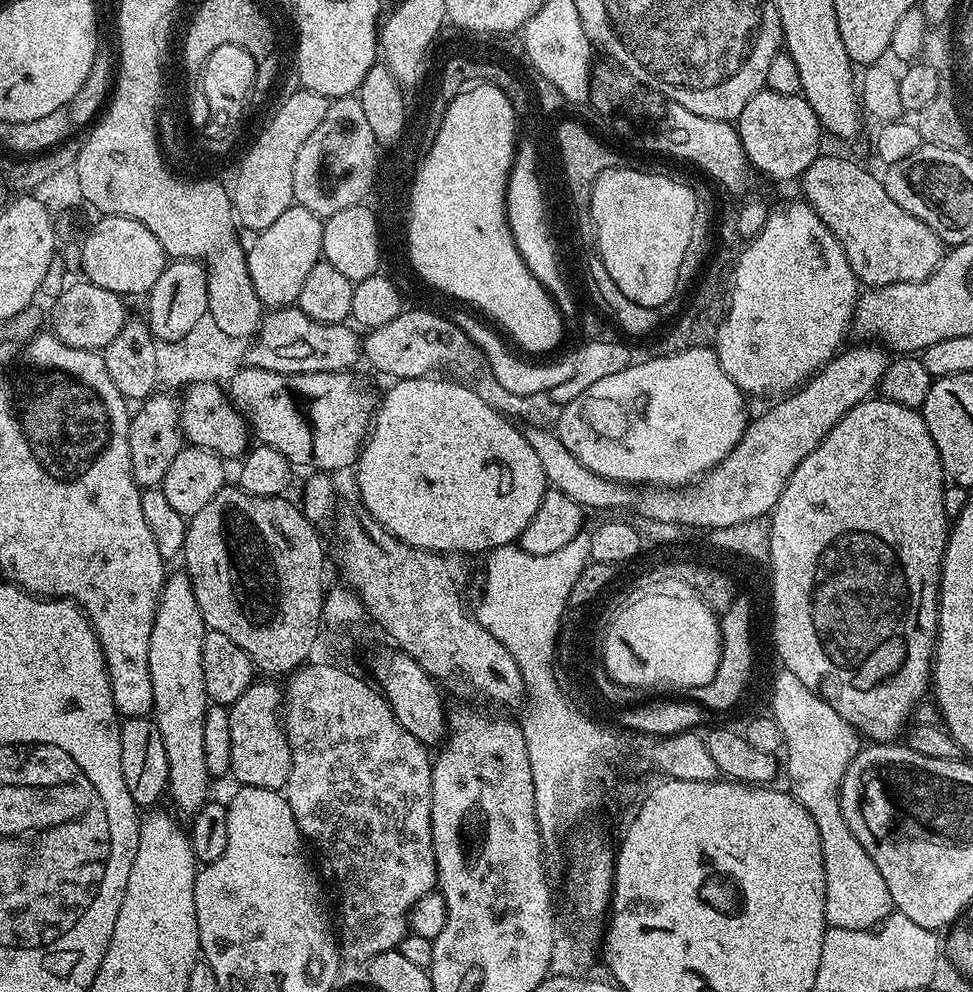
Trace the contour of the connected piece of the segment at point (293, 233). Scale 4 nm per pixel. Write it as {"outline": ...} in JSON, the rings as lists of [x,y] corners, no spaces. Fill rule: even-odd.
{"outline":[[[297,203],[258,233],[246,255],[248,274],[261,304],[272,310],[283,310],[299,301],[306,276],[315,264],[321,263],[323,233],[324,220]]]}

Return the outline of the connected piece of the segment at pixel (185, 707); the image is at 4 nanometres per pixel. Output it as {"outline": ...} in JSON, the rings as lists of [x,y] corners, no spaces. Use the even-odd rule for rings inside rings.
{"outline":[[[179,570],[167,577],[164,588],[160,592],[158,610],[154,618],[154,630],[150,634],[150,682],[152,683],[152,710],[158,726],[158,734],[162,734],[162,746],[166,746],[168,759],[168,792],[172,800],[184,812],[199,813],[208,796],[208,780],[210,773],[206,766],[206,710],[209,698],[206,694],[206,678],[202,670],[202,646],[206,625],[198,602],[194,598],[192,582],[187,571]]]}

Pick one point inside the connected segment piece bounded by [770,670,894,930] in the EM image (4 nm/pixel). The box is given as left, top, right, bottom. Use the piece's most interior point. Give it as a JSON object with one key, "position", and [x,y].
{"position":[821,744]}

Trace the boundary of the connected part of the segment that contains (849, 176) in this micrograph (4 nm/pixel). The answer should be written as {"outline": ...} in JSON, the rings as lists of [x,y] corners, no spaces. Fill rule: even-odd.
{"outline":[[[822,154],[799,177],[798,185],[804,193],[803,199],[822,218],[822,222],[832,231],[834,238],[842,246],[850,266],[854,270],[857,281],[869,289],[885,288],[898,282],[918,282],[924,280],[940,265],[946,255],[944,241],[918,218],[906,214],[890,194],[886,194],[886,186],[879,175],[859,168],[852,160],[844,156],[828,156]]]}

